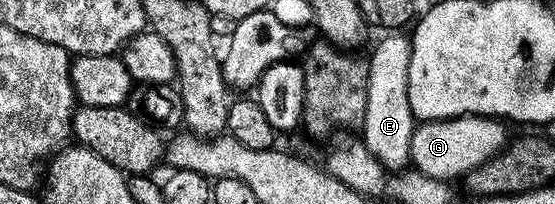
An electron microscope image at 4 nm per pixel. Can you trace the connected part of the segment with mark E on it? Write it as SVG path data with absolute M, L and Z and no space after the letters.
M390 32L374 50L374 55L369 55L370 79L368 80L368 112L364 112L364 124L360 131L361 141L380 160L380 164L391 172L397 172L410 162L410 145L412 132L416 119L412 108L408 104L408 60L410 59L410 40L405 33Z

